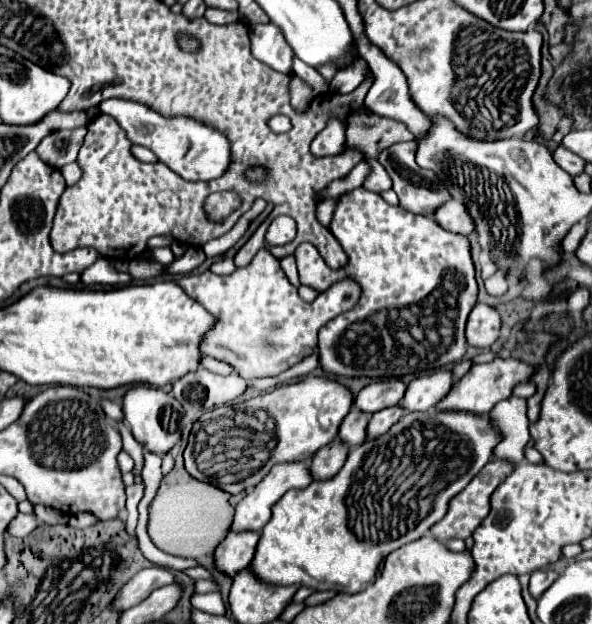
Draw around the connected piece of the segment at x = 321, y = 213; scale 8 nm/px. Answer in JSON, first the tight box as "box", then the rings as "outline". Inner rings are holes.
{"box":[316,199,338,226],"outline":[[[330,199],[318,203],[316,217],[323,226],[329,226],[330,218],[332,218],[332,214],[334,214],[334,208],[336,207],[337,202],[338,199]]]}

